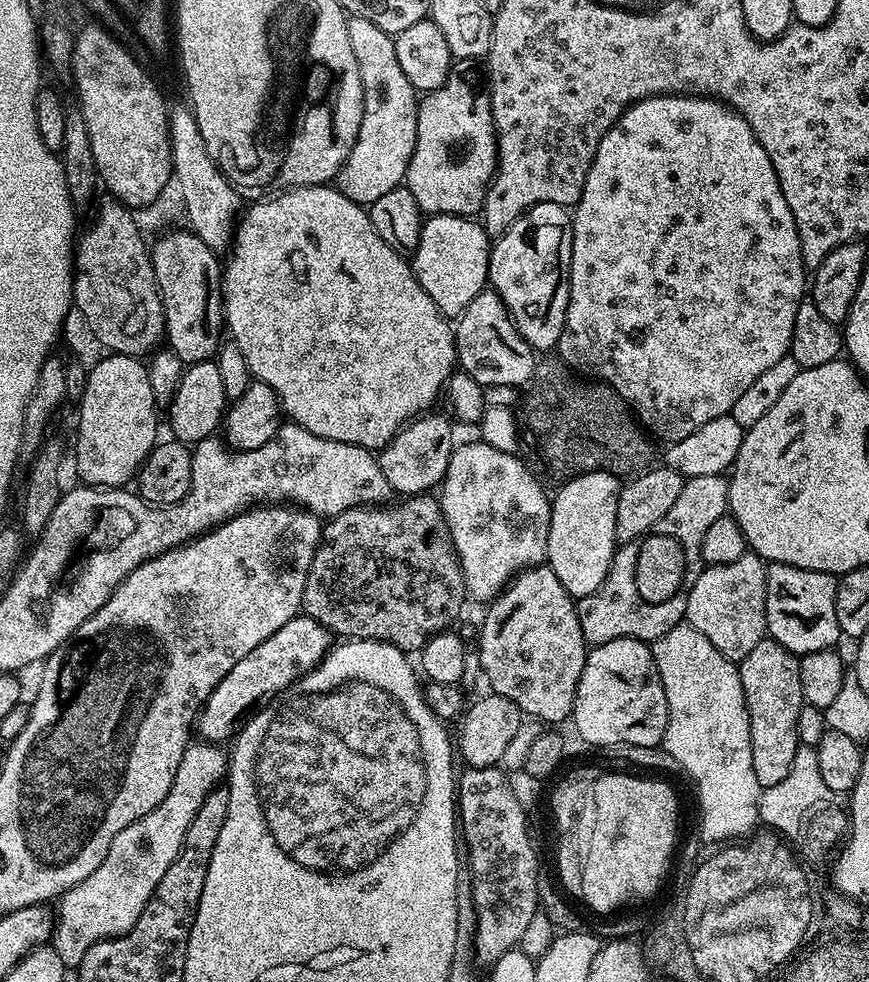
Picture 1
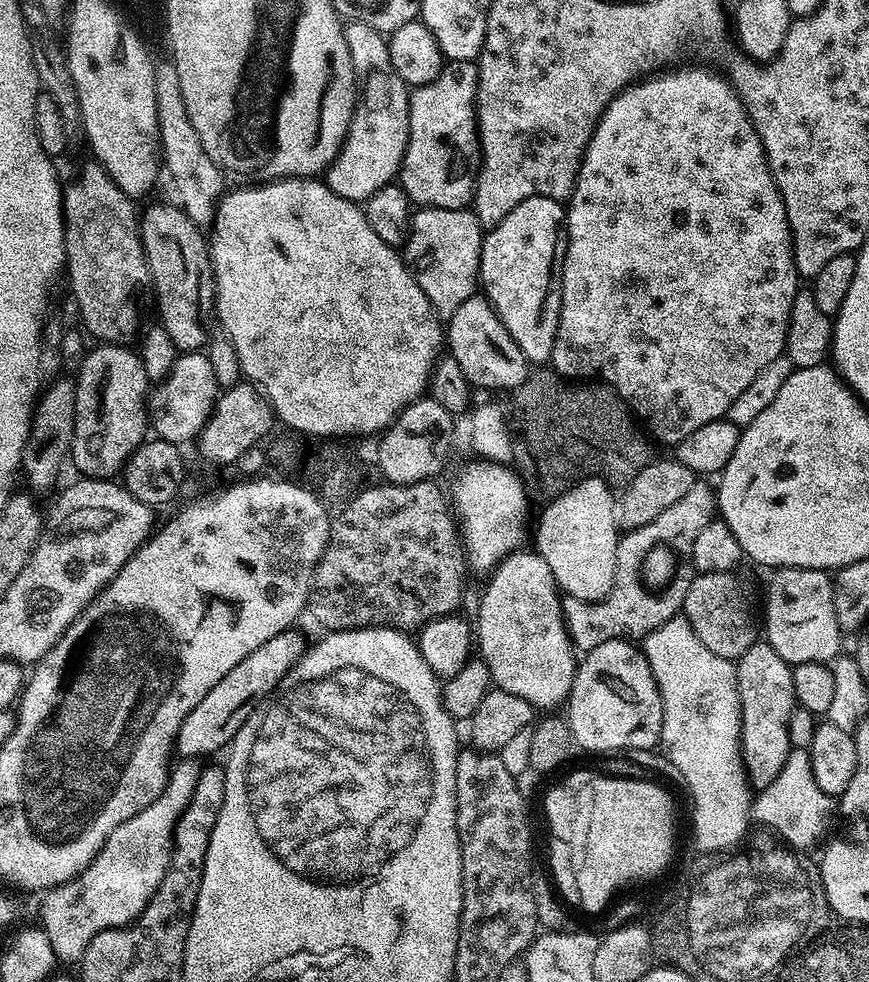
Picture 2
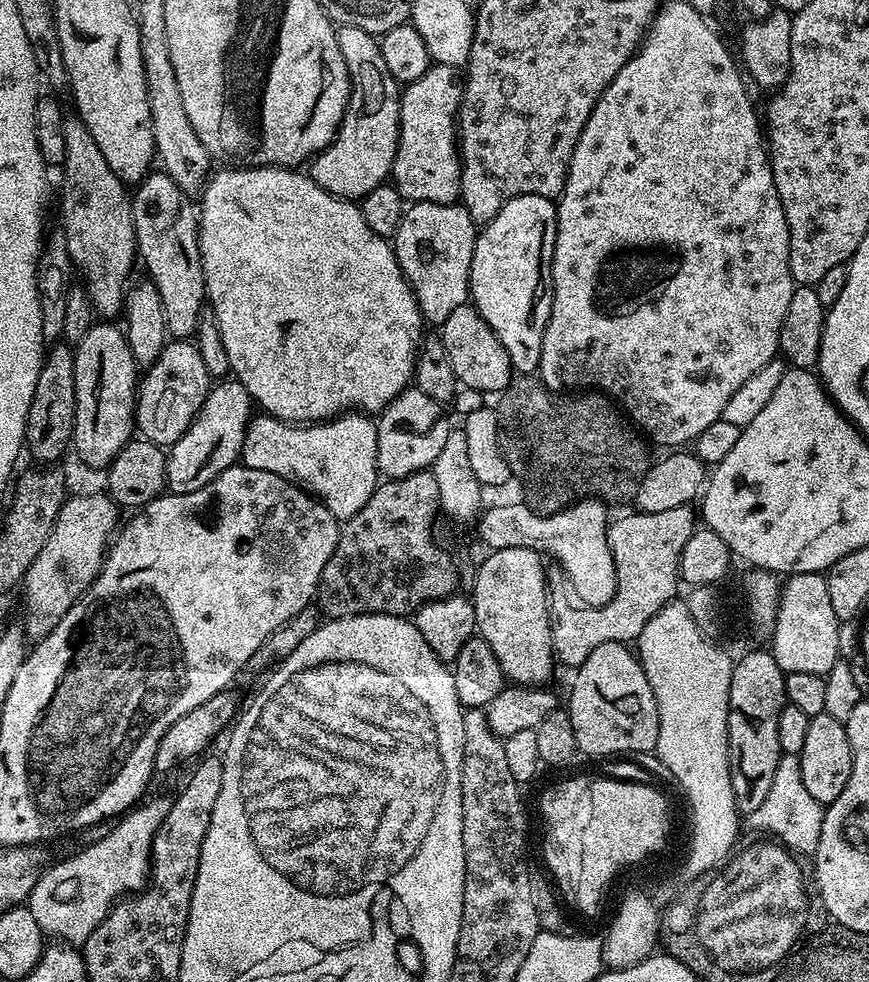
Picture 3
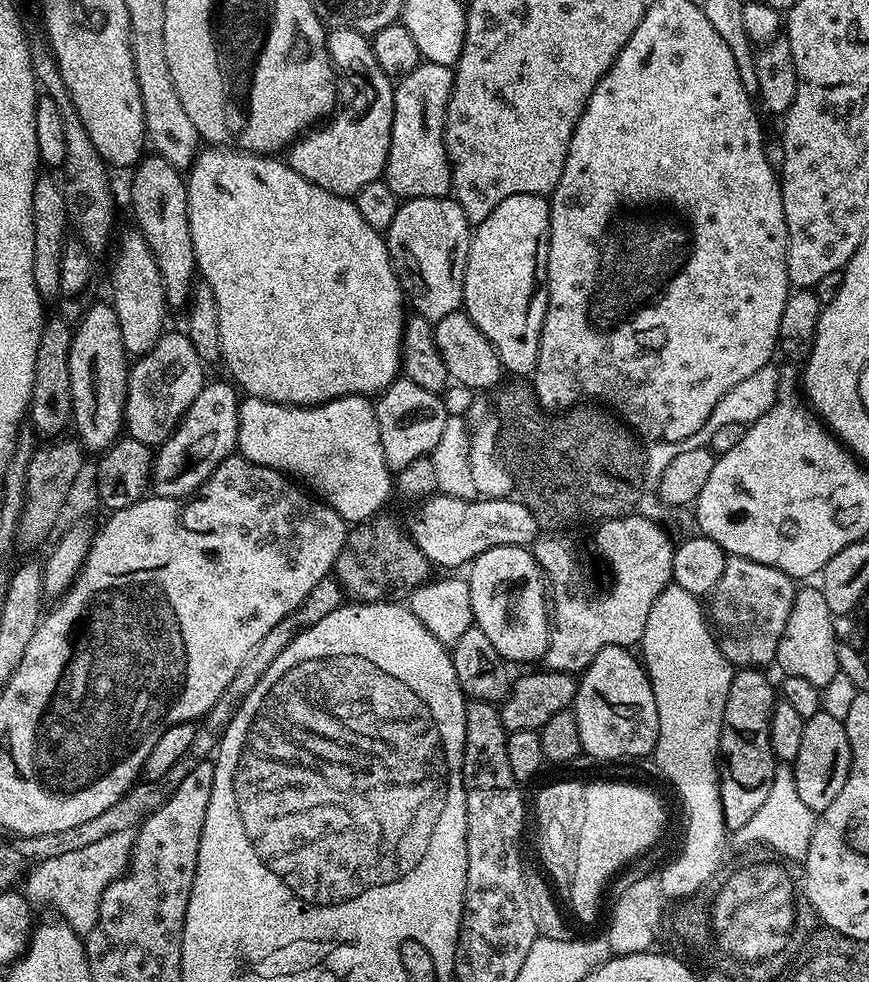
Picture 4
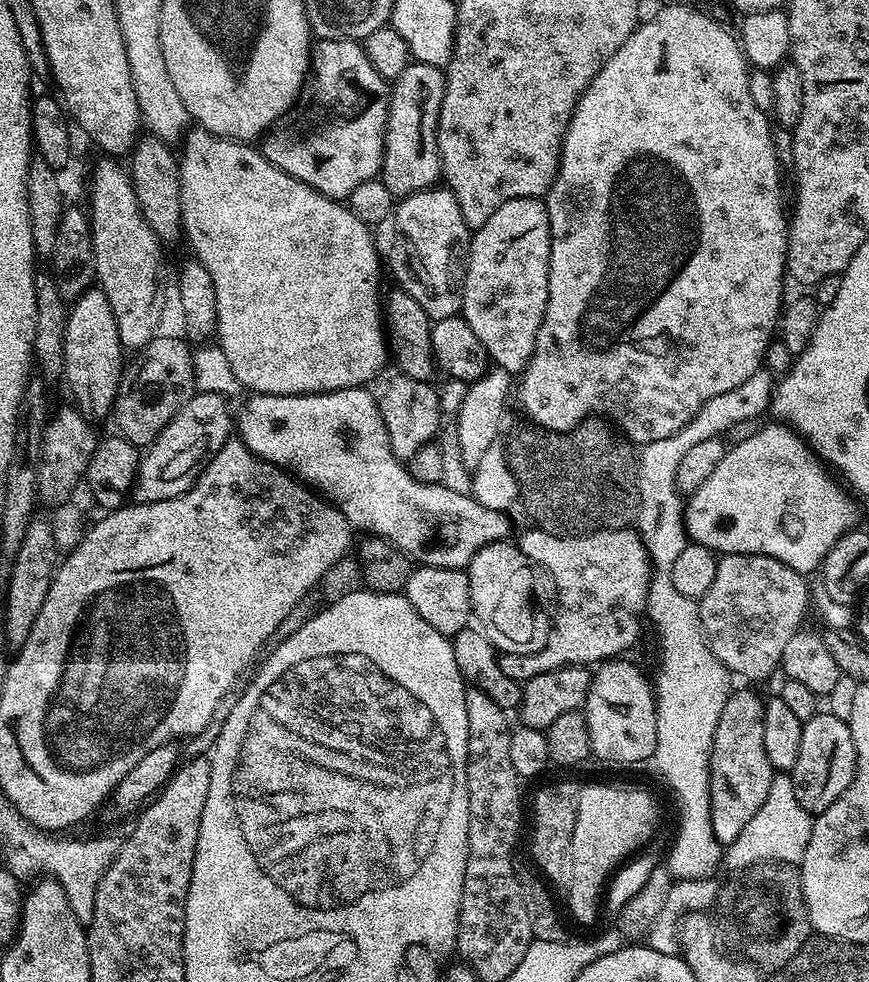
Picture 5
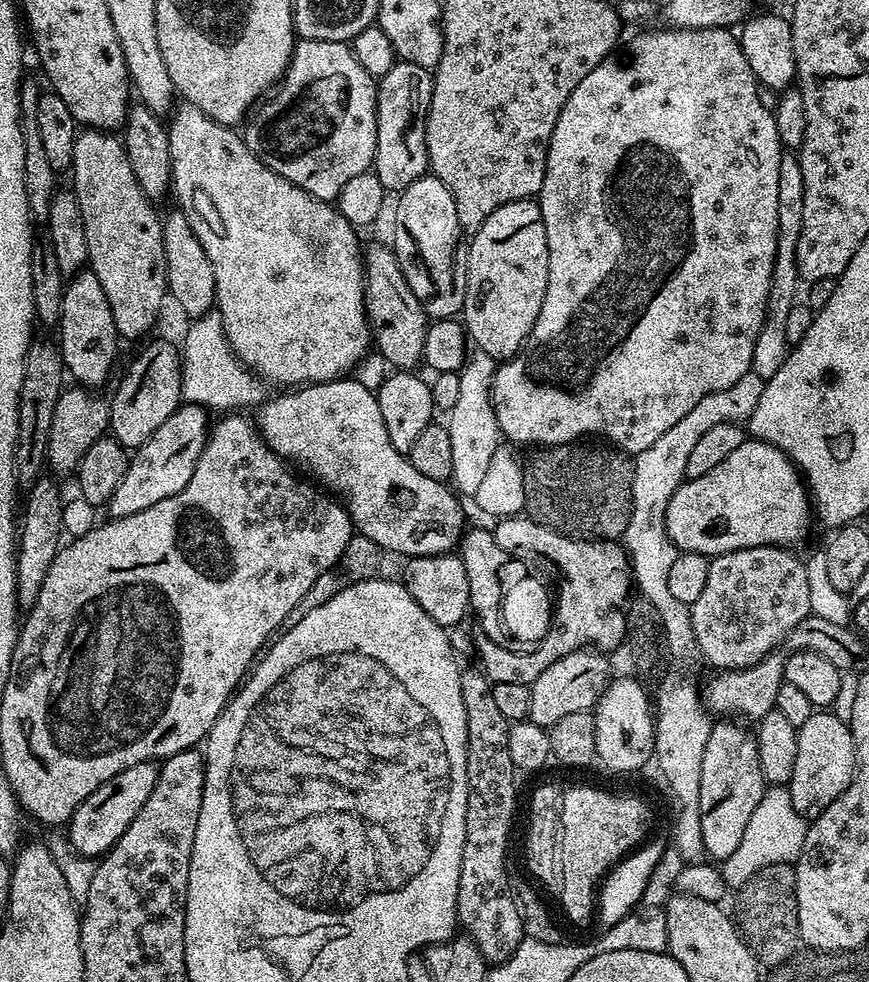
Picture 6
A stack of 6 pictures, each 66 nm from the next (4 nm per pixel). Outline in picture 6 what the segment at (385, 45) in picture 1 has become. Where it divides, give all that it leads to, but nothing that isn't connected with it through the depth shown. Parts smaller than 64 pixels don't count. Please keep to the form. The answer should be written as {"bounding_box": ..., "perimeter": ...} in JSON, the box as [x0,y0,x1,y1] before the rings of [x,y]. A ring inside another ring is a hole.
{"bounding_box":[243,39,377,201],"perimeter":[[[297,39],[292,49],[292,60],[275,89],[276,96],[261,99],[243,125],[246,146],[263,164],[270,166],[274,174],[294,182],[294,186],[306,190],[314,198],[335,201],[342,186],[346,186],[350,178],[369,171],[376,159],[377,87],[377,77],[362,70],[362,62],[354,58],[345,41]]]}

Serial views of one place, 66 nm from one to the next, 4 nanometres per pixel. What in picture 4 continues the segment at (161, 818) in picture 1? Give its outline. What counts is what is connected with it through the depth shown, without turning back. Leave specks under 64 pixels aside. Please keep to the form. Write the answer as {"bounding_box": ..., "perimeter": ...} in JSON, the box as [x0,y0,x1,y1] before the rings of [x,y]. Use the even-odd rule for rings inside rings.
{"bounding_box":[22,832,134,937],"perimeter":[[[123,832],[122,834],[109,834],[108,837],[94,842],[91,846],[85,846],[82,850],[70,850],[61,856],[37,860],[29,867],[26,873],[26,879],[22,884],[22,891],[28,897],[28,903],[33,906],[39,904],[49,904],[56,908],[55,915],[64,923],[69,924],[71,928],[81,936],[87,937],[90,930],[94,930],[96,919],[100,913],[100,903],[102,894],[110,882],[114,882],[119,876],[128,871],[128,864],[132,861],[132,841],[134,839],[132,832]]]}

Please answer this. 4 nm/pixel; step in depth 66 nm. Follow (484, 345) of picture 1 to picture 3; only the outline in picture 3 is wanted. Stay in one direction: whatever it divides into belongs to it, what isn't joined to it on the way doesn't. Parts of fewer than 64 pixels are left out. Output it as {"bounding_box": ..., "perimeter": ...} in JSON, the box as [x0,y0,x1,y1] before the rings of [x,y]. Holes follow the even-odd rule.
{"bounding_box":[438,303,514,394],"perimeter":[[[471,303],[458,306],[444,324],[439,325],[438,335],[446,350],[446,358],[450,358],[450,366],[454,366],[457,381],[463,387],[473,388],[485,394],[499,394],[514,378],[514,369],[510,362],[510,354],[506,354],[506,346],[498,342],[498,334],[486,326],[486,322]]]}

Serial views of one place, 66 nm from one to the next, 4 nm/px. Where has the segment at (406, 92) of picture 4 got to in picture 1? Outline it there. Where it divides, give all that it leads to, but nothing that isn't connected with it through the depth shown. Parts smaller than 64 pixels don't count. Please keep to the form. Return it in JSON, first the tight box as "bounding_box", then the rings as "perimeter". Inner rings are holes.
{"bounding_box":[406,60,496,218],"perimeter":[[[456,60],[445,84],[419,101],[418,130],[414,154],[408,163],[406,186],[414,194],[421,213],[472,218],[483,209],[484,195],[496,175],[496,127],[492,121],[492,103],[482,83],[482,68],[478,65],[476,60]]]}

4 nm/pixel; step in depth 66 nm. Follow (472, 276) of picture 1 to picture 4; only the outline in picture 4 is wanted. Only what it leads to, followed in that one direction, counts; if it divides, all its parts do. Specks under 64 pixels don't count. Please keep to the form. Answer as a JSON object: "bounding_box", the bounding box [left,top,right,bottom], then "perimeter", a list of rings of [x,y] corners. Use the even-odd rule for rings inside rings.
{"bounding_box":[386,196,473,322],"perimeter":[[[448,196],[404,200],[390,222],[386,239],[388,253],[415,315],[433,322],[461,311],[464,303],[464,271],[473,229],[462,206]]]}

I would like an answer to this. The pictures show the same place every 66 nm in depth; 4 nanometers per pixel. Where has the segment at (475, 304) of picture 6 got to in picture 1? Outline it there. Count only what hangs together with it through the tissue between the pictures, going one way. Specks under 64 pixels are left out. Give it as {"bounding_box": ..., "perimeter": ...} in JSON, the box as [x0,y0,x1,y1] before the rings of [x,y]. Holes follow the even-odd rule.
{"bounding_box":[488,202,572,353],"perimeter":[[[538,202],[526,210],[504,233],[495,237],[488,253],[488,284],[500,295],[514,326],[537,353],[555,349],[566,322],[568,309],[568,271],[572,261],[572,212],[558,202]]]}

